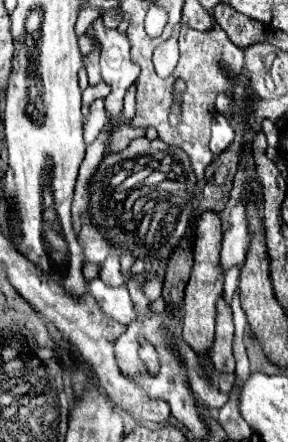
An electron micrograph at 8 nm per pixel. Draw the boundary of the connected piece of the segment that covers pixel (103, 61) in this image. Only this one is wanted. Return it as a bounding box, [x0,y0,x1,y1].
[94,20,140,126]

